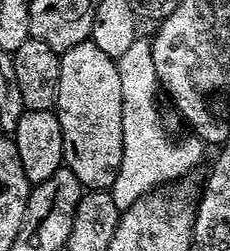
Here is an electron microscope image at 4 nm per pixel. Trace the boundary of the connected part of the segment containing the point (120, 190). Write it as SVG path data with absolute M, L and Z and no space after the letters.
M140 36L131 44L127 50L124 51L124 56L117 58L118 71L120 72L120 100L122 101L122 155L120 156L120 168L116 172L116 180L113 186L110 187L110 195L112 200L116 200L119 211L126 210L132 204L136 204L136 200L143 198L145 194L149 194L159 188L165 187L167 184L174 184L177 178L185 176L189 170L194 170L202 162L202 149L204 149L204 143L201 138L197 136L189 136L190 138L182 138L177 142L172 135L166 131L166 126L162 123L162 114L158 111L158 94L160 95L160 87L158 85L158 77L156 76L156 64L152 60L152 48L150 47L150 38L146 36Z

